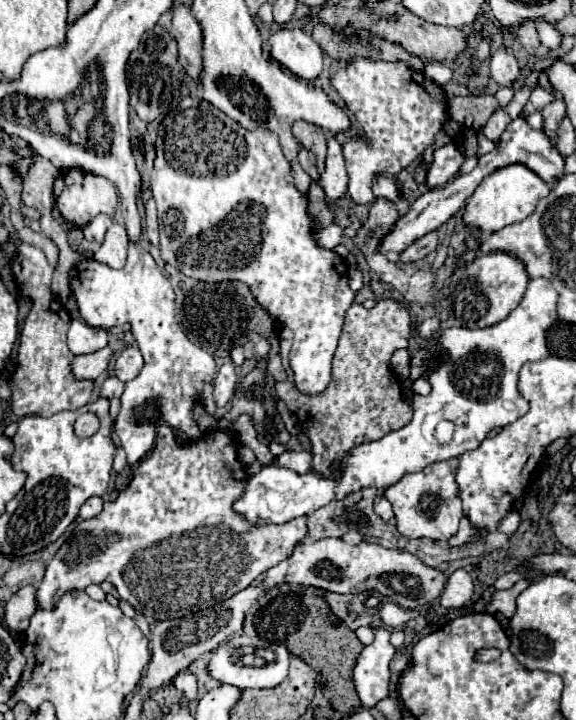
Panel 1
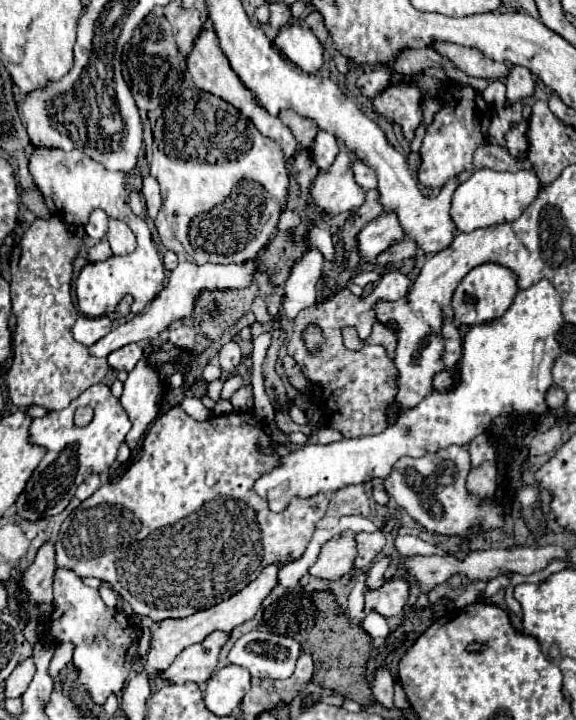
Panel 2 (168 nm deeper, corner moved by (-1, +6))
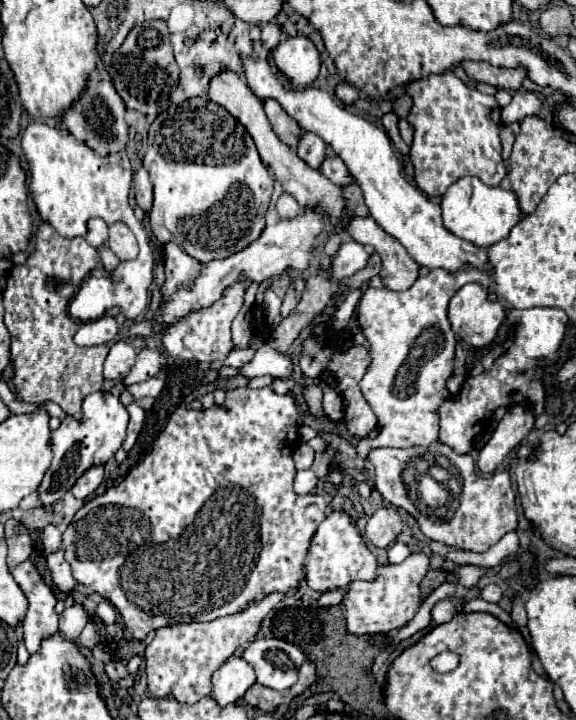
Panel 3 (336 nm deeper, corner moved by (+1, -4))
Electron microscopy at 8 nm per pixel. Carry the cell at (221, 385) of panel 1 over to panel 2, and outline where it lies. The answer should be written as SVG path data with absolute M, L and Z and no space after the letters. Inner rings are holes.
M230 340L228 344L224 344L224 346L220 348L220 352L218 352L218 358L220 358L222 370L232 372L234 368L238 368L238 366L240 366L240 358L242 358L242 350L240 350L238 342Z

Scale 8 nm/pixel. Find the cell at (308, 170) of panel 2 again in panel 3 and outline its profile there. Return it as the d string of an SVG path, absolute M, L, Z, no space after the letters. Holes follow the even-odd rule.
M282 194L280 200L276 202L276 210L278 210L280 218L294 218L302 208L290 194Z

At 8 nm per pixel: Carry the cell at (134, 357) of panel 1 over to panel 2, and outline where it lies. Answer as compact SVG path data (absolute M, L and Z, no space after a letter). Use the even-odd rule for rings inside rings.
M52 216L48 220L36 218L30 230L20 240L20 244L12 250L10 296L12 296L12 312L16 316L16 332L14 332L14 342L12 342L14 364L8 370L6 382L8 382L10 398L18 408L30 408L32 404L36 404L36 406L46 406L48 410L62 410L70 404L70 400L78 398L86 388L102 382L102 378L108 372L108 364L114 370L130 372L138 364L138 360L144 356L140 344L128 344L128 346L122 346L110 352L108 362L106 362L106 358L90 356L90 348L84 344L78 344L72 338L72 326L74 326L74 320L78 318L78 310L72 304L70 282L72 282L72 272L74 272L72 264L78 256L82 242L84 242L84 236L80 232L70 232L68 226L60 218Z

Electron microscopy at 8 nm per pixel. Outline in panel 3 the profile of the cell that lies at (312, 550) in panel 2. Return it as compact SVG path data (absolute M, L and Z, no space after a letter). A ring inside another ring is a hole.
M272 592L268 596L264 596L262 600L250 604L246 610L242 610L240 614L232 614L232 616L224 616L224 618L216 618L212 622L204 622L204 624L176 624L176 626L166 626L156 630L154 640L146 646L146 674L148 674L148 690L152 692L152 696L156 698L164 698L164 696L172 696L178 702L184 704L194 704L204 696L212 694L212 674L236 652L238 646L242 646L244 642L252 640L260 628L260 622L264 620L264 616L278 604L282 602L286 596L292 594L284 594L284 592Z

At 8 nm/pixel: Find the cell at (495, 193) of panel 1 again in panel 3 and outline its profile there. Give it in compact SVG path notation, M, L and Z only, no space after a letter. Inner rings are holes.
M460 178L460 182L452 184L442 198L442 218L444 226L462 240L468 240L480 248L488 248L504 238L508 238L510 230L520 222L522 210L518 204L518 196L512 190L502 186L486 186L480 178Z

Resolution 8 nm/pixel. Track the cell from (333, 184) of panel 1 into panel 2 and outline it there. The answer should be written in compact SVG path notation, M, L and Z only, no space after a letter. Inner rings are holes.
M320 130L316 134L316 138L314 138L314 144L310 148L310 154L312 154L312 160L316 162L316 166L320 170L330 168L330 164L334 162L336 154L338 154L338 142L336 142L336 138L330 132Z

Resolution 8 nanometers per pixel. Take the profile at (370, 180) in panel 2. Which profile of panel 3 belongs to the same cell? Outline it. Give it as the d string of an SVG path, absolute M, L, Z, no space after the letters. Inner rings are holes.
M338 156L324 158L320 172L324 172L324 176L330 182L338 184L338 186L350 186L350 184L354 184L354 176L348 172L348 168L344 166L344 162Z

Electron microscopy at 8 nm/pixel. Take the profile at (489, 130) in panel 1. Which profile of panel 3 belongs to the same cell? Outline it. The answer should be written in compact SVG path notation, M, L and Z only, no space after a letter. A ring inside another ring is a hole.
M520 122L514 124L504 124L502 132L500 132L500 140L502 140L502 160L510 158L512 152L512 144L516 140L516 136L520 134Z

